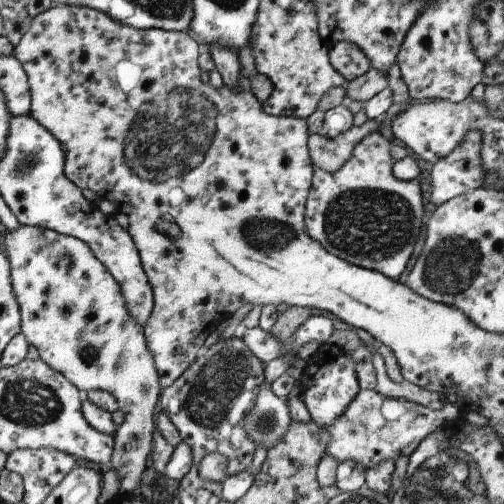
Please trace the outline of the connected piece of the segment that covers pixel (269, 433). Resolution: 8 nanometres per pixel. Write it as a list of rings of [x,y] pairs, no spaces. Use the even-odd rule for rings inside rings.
[[[264,381],[254,408],[244,418],[244,430],[248,438],[254,440],[256,447],[270,449],[284,438],[290,422],[292,419],[287,401],[274,394],[271,384]]]

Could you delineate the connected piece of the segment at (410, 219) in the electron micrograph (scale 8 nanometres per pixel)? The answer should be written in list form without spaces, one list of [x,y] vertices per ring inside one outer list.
[[[380,131],[370,132],[356,146],[346,164],[336,172],[315,167],[307,196],[306,234],[336,258],[380,272],[398,281],[404,272],[420,231],[424,206],[420,177],[398,180],[393,174],[392,143]]]

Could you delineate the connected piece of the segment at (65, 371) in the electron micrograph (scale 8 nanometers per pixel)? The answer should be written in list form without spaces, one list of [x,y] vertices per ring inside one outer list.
[[[21,225],[18,230],[7,231],[3,243],[10,263],[12,290],[20,306],[21,333],[26,340],[36,346],[40,358],[50,368],[63,374],[84,395],[90,390],[106,390],[118,400],[125,418],[114,434],[112,469],[118,472],[120,478],[115,491],[134,498],[135,492],[139,491],[146,462],[151,458],[152,435],[157,430],[155,419],[162,390],[154,358],[146,346],[145,326],[132,320],[120,284],[83,240],[55,230]]]

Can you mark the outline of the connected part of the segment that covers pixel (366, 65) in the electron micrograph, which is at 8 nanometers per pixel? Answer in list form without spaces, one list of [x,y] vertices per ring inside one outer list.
[[[348,41],[330,44],[329,60],[334,70],[342,74],[348,83],[371,69],[370,60],[366,58],[366,54],[356,44]]]

